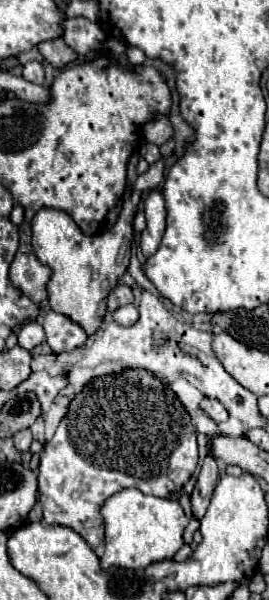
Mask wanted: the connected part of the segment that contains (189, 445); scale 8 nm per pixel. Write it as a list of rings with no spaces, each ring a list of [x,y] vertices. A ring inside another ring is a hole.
[[[127,370],[121,372],[119,376],[105,376],[105,378],[95,378],[93,382],[89,382],[89,386],[85,386],[85,390],[81,394],[77,394],[71,404],[69,404],[69,412],[67,416],[61,420],[55,436],[45,444],[43,452],[41,452],[41,466],[39,466],[39,502],[43,504],[43,518],[47,524],[59,524],[59,526],[69,526],[73,528],[77,534],[81,534],[85,538],[85,542],[91,548],[97,548],[103,540],[105,540],[105,526],[103,526],[103,516],[101,516],[101,506],[107,498],[111,498],[111,494],[117,494],[119,490],[125,488],[137,488],[143,494],[151,494],[151,496],[159,496],[159,498],[169,498],[171,494],[179,492],[183,488],[183,484],[191,478],[193,470],[197,466],[197,440],[195,440],[195,428],[191,424],[191,418],[187,414],[187,410],[183,408],[183,404],[179,402],[179,398],[175,396],[175,392],[159,378],[155,378],[153,374],[145,372],[145,370]]]

